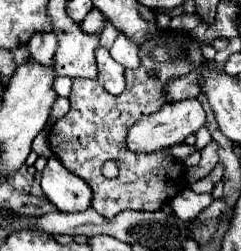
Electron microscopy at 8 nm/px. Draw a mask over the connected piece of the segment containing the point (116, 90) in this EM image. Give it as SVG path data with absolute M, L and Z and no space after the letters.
M97 47L97 69L99 69L99 75L97 75L97 81L105 87L105 91L109 91L111 95L121 95L123 89L125 89L125 77L123 77L123 71L125 67L119 65L107 49L103 47Z

